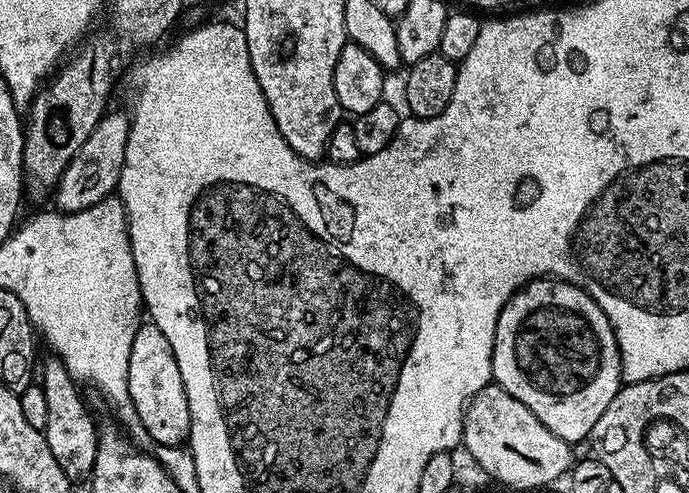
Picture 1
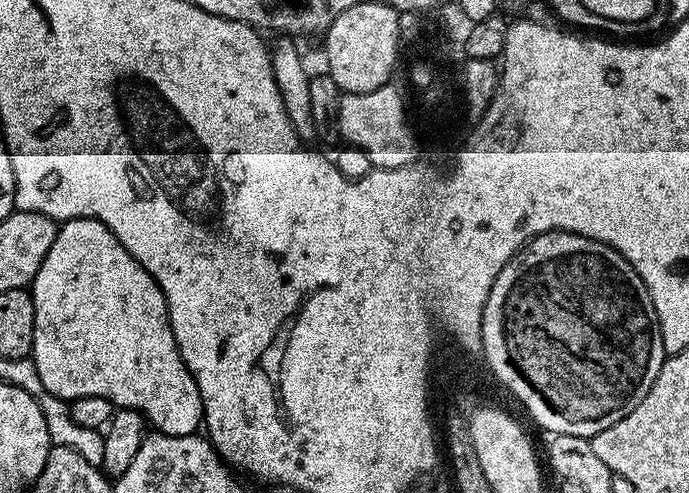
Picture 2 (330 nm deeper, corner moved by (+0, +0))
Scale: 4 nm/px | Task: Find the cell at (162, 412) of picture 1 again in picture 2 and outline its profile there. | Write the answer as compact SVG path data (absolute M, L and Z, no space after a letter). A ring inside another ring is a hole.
M92 217L78 218L77 220L65 220L59 225L54 244L46 253L36 277L30 285L32 301L34 302L34 342L32 343L31 361L36 367L38 378L42 382L44 391L56 396L59 400L71 402L87 396L97 396L108 399L117 409L129 408L144 415L145 421L152 424L157 433L166 436L191 436L199 433L204 419L204 407L198 386L190 374L190 370L184 365L180 351L174 338L174 330L170 326L168 317L168 303L162 294L155 278L146 271L135 258L133 258L126 246L114 238L114 234L102 222L93 220Z

